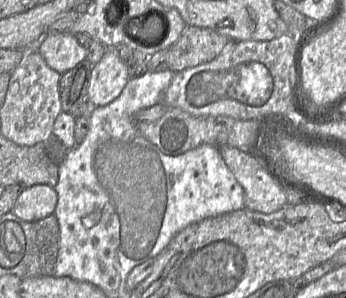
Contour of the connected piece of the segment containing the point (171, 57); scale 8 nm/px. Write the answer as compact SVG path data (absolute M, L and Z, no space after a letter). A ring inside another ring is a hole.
M186 26L168 50L168 69L176 73L209 62L230 42L228 37L213 29Z

